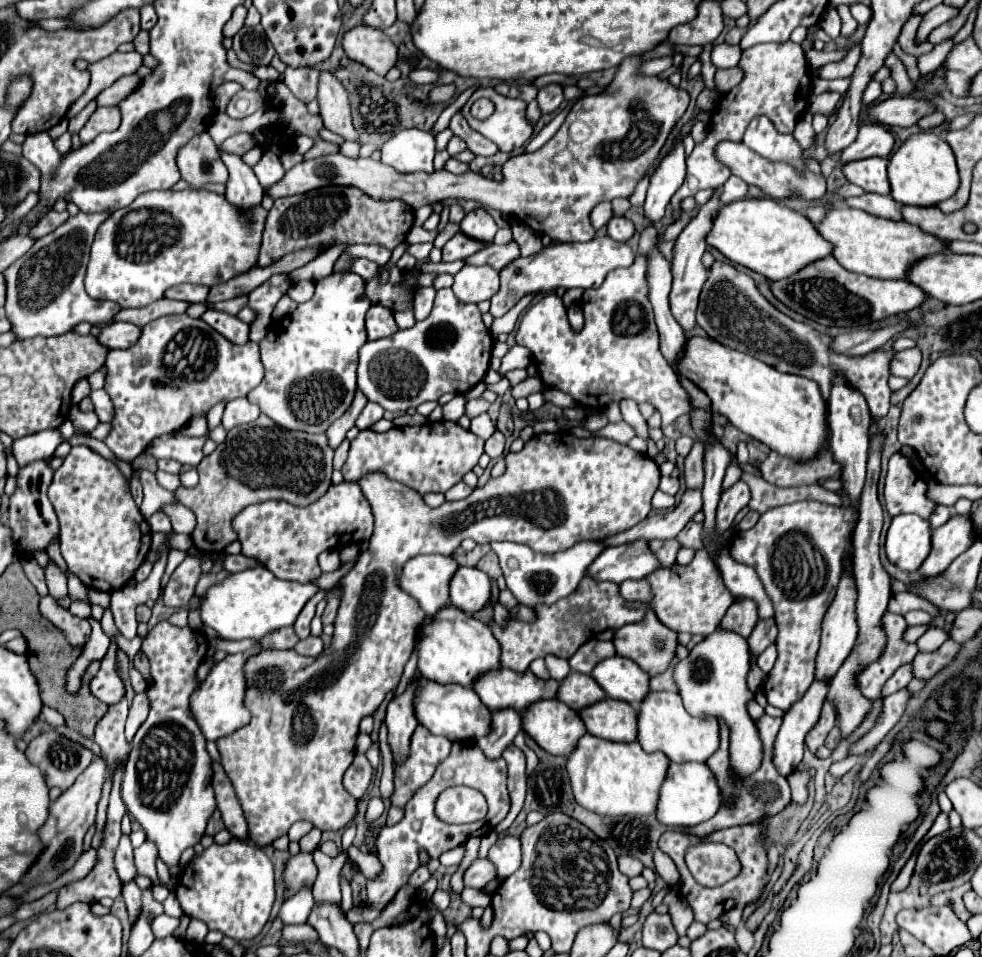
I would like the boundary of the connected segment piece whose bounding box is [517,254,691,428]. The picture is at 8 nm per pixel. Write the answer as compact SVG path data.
M637 254L633 266L613 270L605 278L597 288L597 296L589 296L593 290L585 290L581 300L585 324L581 332L571 328L563 300L557 294L547 294L521 318L517 344L533 354L547 388L557 388L577 404L595 410L621 400L649 402L661 412L665 428L681 415L691 414L691 406L687 392L659 350L659 332L647 296L647 262L647 256Z

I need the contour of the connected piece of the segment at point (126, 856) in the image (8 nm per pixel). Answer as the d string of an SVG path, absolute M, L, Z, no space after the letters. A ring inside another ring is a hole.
M123 836L119 842L119 848L115 850L115 868L123 882L135 878L135 866L133 866L133 846L129 836Z

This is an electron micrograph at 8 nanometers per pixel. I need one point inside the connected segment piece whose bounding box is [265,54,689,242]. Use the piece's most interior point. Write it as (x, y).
(552, 190)

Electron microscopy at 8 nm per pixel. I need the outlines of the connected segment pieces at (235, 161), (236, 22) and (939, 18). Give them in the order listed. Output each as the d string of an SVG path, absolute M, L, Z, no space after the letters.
M221 152L221 160L227 164L229 170L229 182L225 184L227 186L225 198L241 212L245 214L251 212L263 200L263 186L259 184L251 166L247 166L241 160L241 156Z
M237 6L235 12L233 12L233 16L231 16L231 20L223 28L225 37L233 38L245 26L245 16L247 16L247 8L245 6Z
M945 4L935 6L935 8L929 10L927 14L923 14L923 22L921 22L919 30L917 30L917 40L919 40L919 42L925 42L925 40L927 40L927 34L929 34L933 28L937 28L937 26L941 26L943 22L955 18L957 14L959 14L957 8L951 8L951 6L945 6Z

